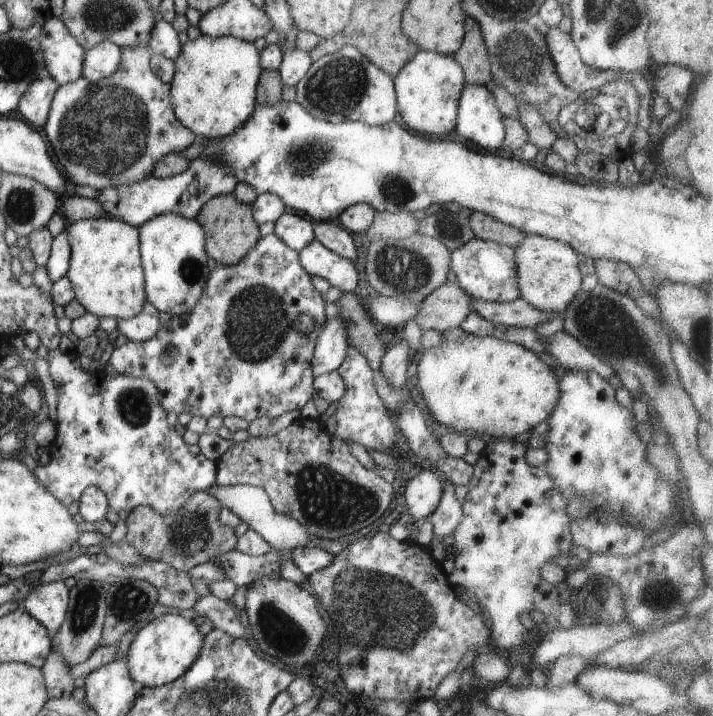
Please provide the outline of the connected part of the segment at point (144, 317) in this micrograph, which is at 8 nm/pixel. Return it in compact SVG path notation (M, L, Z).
M146 302L142 312L132 316L132 318L122 318L117 320L117 329L126 338L134 342L146 342L152 336L156 336L156 332L160 330L160 312L154 308L153 304Z

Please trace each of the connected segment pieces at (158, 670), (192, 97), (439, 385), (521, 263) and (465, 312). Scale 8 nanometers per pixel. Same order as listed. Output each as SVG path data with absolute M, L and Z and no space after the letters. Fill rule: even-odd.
M168 612L151 622L142 624L126 655L130 678L143 687L161 687L174 682L194 664L202 650L204 636L193 620L187 620L179 613Z
M200 35L182 44L180 56L174 60L175 74L170 82L170 102L176 118L196 136L214 140L232 134L255 111L256 88L263 68L260 66L260 52L253 43L233 36L212 37Z
M468 335L466 338L443 340L438 346L426 350L418 357L418 387L434 420L446 424L458 432L471 432L481 436L483 432L498 439L514 439L518 434L534 429L552 415L559 402L559 380L537 353L511 342L487 337Z
M527 235L514 247L520 297L534 308L562 314L581 290L583 275L578 269L578 253L561 240L540 235Z
M447 281L428 294L414 318L421 330L444 332L458 328L472 312L470 297L457 281Z

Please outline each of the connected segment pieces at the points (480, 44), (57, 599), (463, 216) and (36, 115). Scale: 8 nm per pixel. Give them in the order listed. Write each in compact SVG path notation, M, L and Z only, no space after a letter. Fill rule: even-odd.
M467 15L464 18L464 26L463 42L460 48L454 52L453 57L464 71L466 85L484 84L491 86L493 78L492 64L486 42L484 42L482 28L478 26L478 22L472 16Z
M48 581L39 584L26 596L22 606L26 612L47 628L51 634L56 634L66 620L68 612L69 589L64 581Z
M441 208L419 222L417 233L439 240L451 251L456 250L470 239L474 239L468 220L472 213L468 208L462 208L456 213Z
M52 77L40 78L36 82L30 84L30 88L22 94L22 100L18 102L18 112L22 114L22 118L32 126L46 126L48 114L50 114L50 104L52 98L58 90L58 84Z

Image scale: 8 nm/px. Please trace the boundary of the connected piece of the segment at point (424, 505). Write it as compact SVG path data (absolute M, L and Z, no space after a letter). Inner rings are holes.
M433 469L411 476L404 492L411 522L421 523L438 508L443 491L442 478Z

